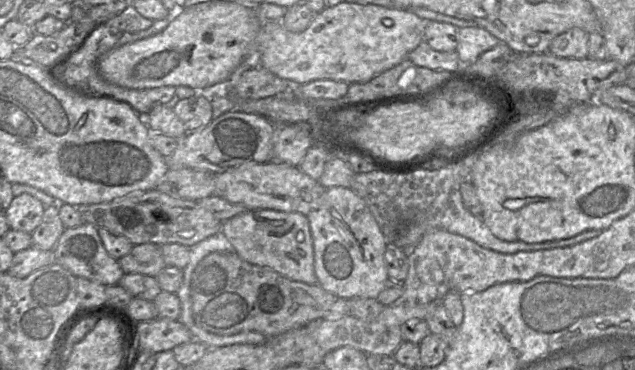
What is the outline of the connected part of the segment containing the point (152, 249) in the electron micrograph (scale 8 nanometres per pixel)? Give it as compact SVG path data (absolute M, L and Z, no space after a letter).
M154 243L133 245L131 251L117 261L125 274L139 273L155 277L166 267L161 245Z

